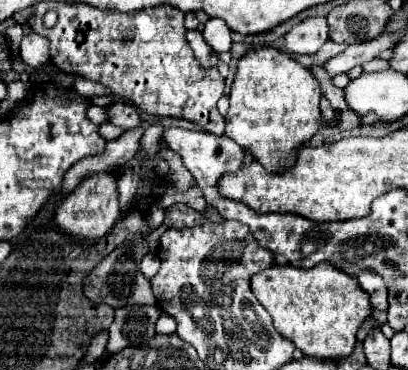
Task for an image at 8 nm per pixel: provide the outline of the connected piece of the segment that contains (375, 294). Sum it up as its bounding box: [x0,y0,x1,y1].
[357,271,387,311]

